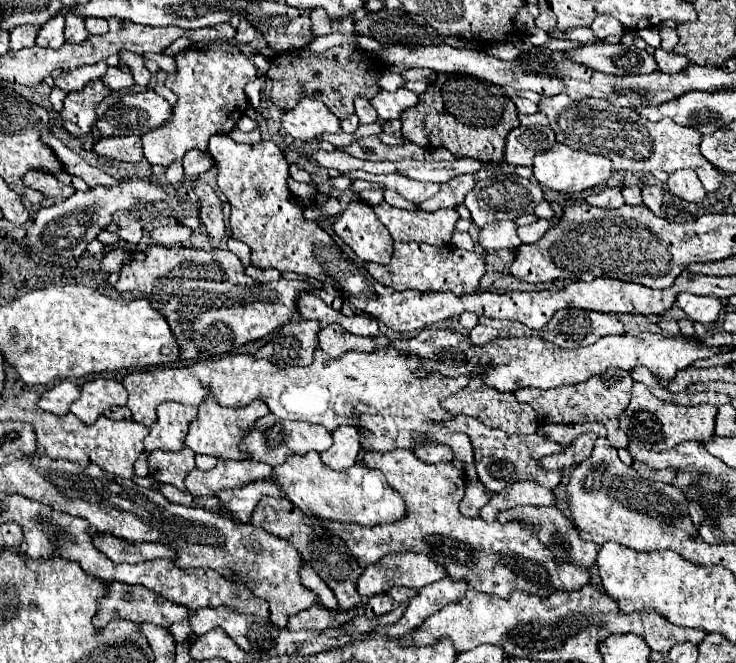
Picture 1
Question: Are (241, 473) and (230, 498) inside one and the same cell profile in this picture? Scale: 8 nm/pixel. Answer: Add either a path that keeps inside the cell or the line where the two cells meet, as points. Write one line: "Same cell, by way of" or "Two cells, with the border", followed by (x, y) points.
Two cells, with the border (217, 496), (217, 494), (221, 493), (224, 489), (237, 489), (241, 486), (252, 484), (256, 481), (266, 480), (272, 477)

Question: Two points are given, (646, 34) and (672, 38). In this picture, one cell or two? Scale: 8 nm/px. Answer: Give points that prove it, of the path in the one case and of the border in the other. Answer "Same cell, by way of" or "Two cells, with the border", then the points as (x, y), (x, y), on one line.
Two cells, with the border (658, 26), (658, 31), (660, 31), (660, 37), (662, 37), (662, 43), (660, 43), (660, 48)

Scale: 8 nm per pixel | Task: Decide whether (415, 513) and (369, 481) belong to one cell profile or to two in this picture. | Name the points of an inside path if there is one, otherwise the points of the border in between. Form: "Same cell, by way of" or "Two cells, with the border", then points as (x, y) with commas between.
Two cells, with the border (364, 526), (399, 521), (404, 518), (406, 508), (404, 500), (400, 497), (399, 493), (396, 493), (395, 489), (388, 485), (383, 473), (362, 463)

